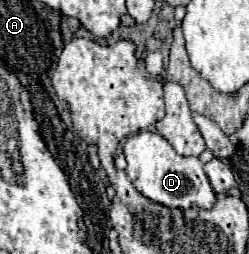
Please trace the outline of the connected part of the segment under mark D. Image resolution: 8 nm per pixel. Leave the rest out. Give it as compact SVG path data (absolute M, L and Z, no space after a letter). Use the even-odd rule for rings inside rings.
M139 132L123 144L123 154L127 158L127 176L133 186L153 202L167 208L211 208L215 202L215 192L203 172L203 162L197 156L179 156L173 146L157 132Z

